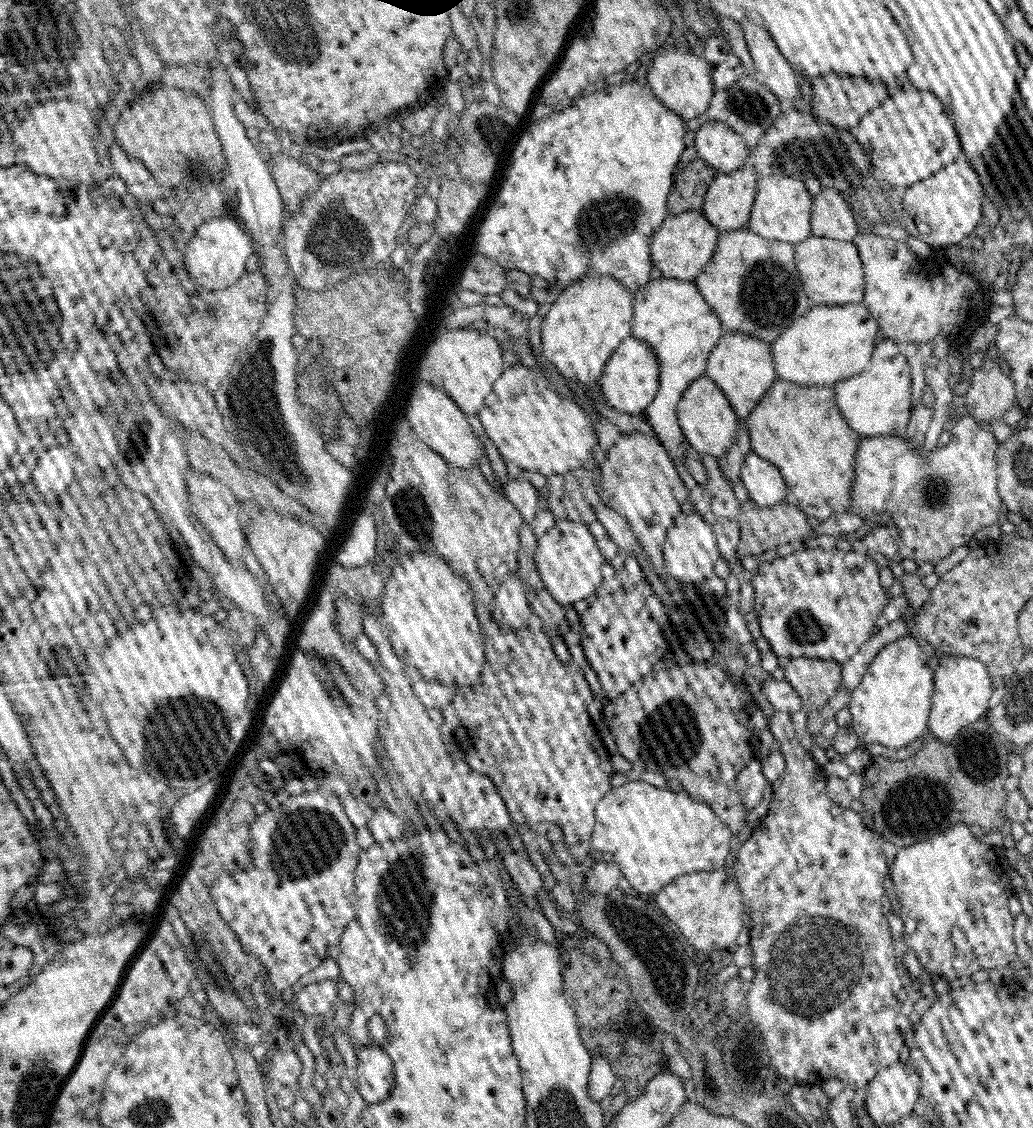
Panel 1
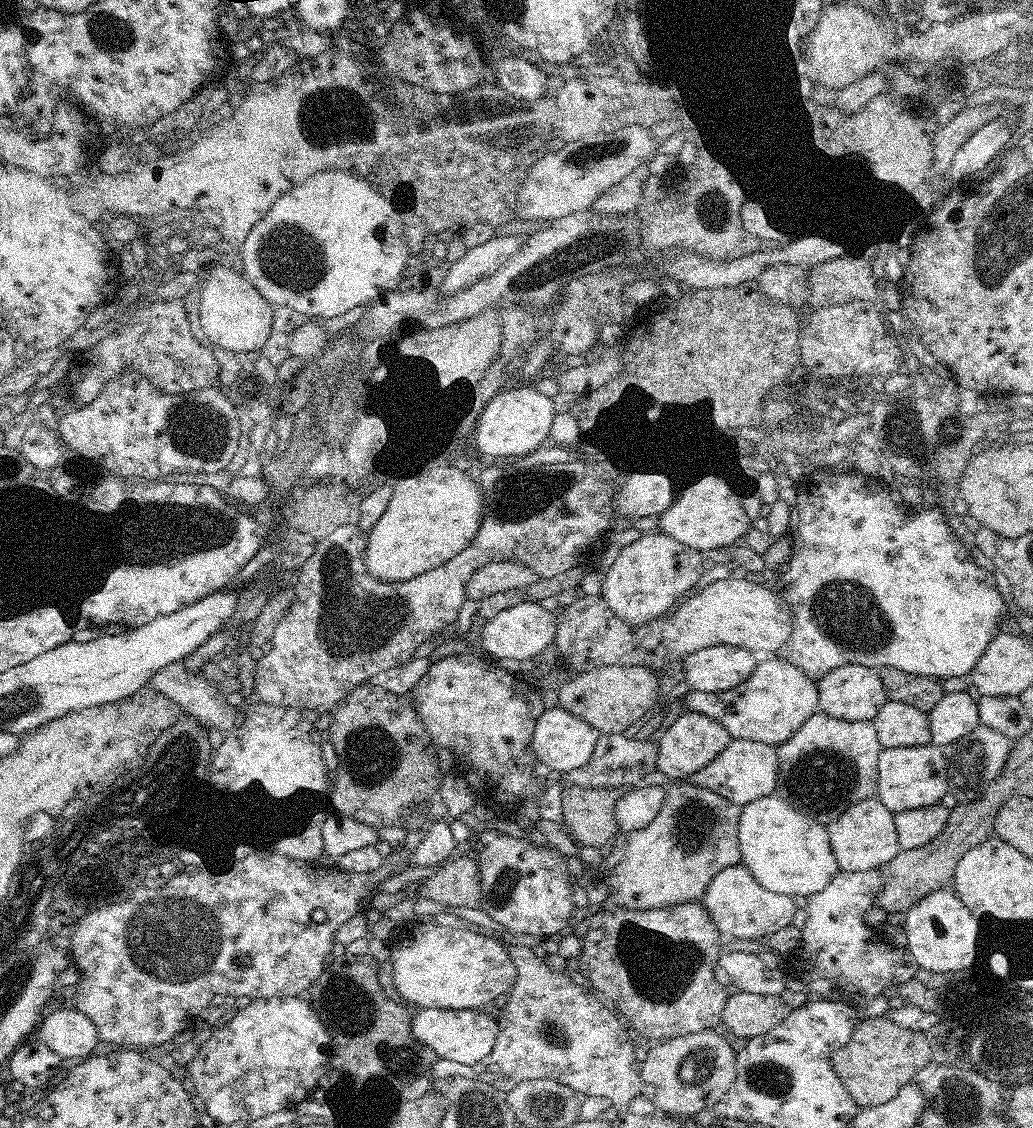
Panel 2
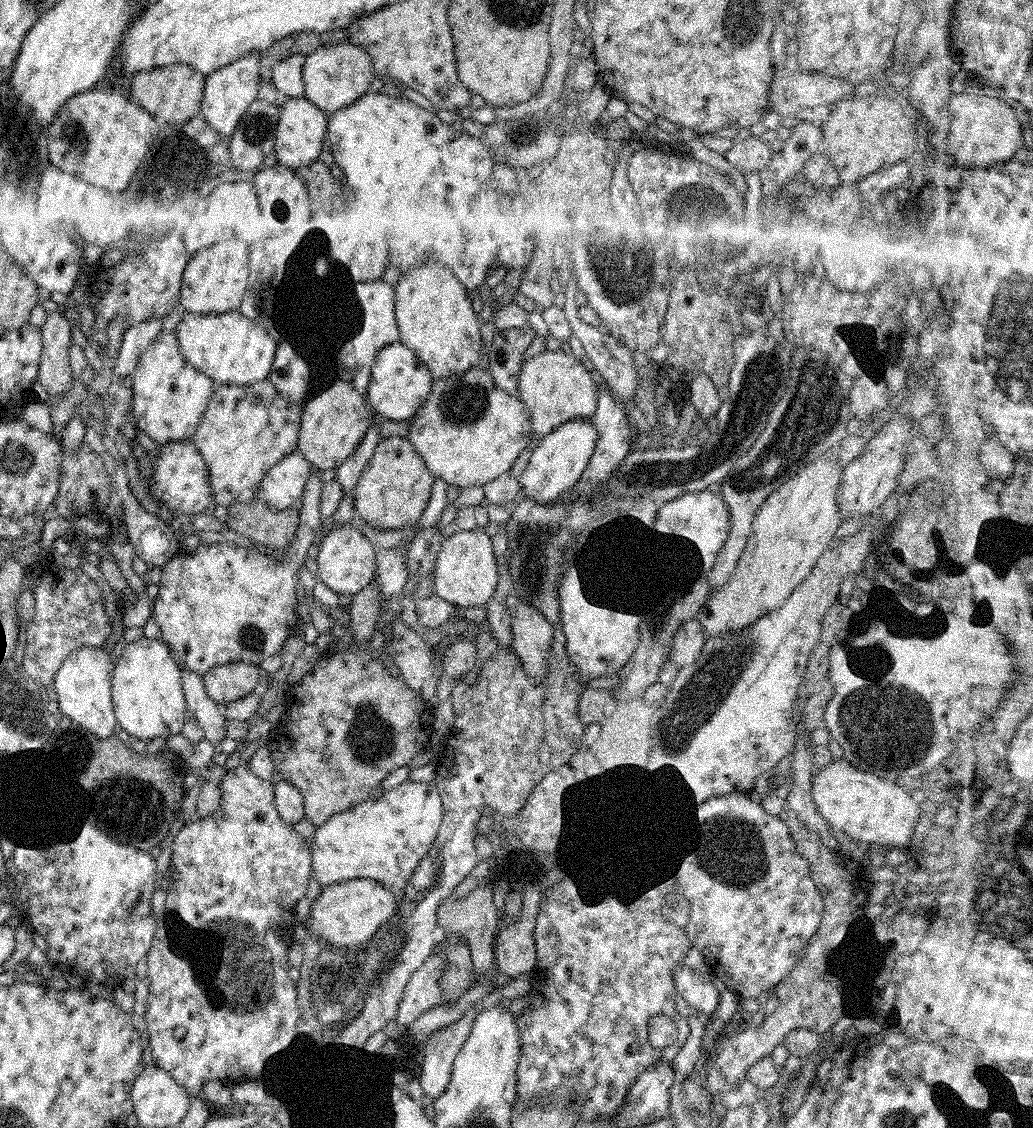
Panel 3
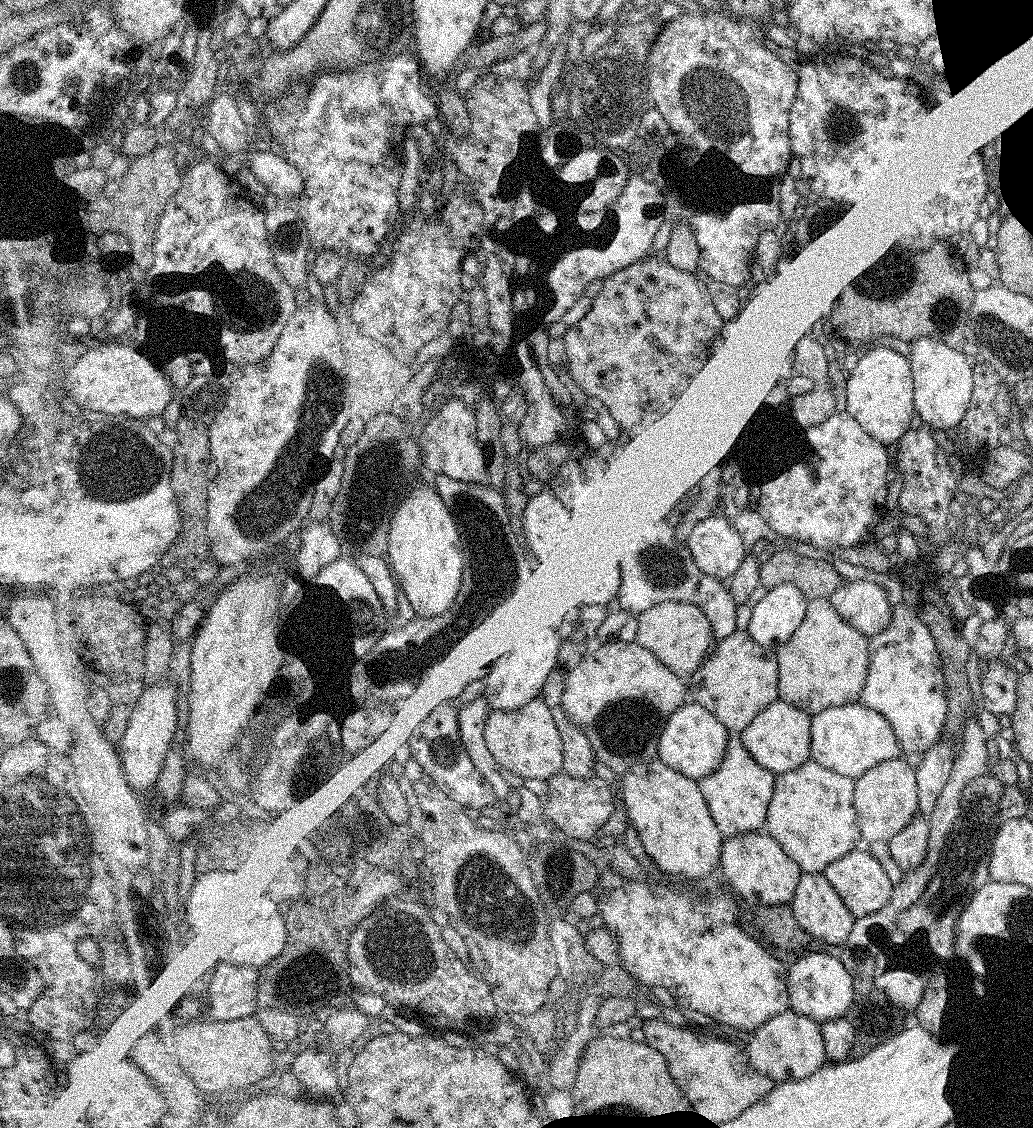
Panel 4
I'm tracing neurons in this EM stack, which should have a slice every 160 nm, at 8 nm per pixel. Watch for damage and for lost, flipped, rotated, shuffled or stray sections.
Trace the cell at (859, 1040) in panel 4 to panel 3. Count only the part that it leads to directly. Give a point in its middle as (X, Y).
(302, 43)

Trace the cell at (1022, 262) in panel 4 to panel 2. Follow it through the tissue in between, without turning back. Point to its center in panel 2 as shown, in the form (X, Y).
(414, 1122)

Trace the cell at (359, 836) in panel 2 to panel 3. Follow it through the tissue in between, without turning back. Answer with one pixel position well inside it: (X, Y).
(290, 802)

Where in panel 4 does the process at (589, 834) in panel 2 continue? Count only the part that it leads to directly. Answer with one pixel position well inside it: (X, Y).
(816, 578)

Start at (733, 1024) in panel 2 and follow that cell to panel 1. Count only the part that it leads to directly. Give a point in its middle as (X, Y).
(990, 394)

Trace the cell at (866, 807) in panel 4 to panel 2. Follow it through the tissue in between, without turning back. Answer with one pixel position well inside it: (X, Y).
(864, 837)

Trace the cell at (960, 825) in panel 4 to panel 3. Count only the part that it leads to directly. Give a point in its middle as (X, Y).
(185, 158)

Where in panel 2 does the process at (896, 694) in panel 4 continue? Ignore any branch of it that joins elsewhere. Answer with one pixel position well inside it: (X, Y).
(740, 908)

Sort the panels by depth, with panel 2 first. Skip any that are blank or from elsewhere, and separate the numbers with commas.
2, 1, 3, 4

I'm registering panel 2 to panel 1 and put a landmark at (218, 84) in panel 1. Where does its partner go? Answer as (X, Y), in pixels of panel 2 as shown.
(937, 178)

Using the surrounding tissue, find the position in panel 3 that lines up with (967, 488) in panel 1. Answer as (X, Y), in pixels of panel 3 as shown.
(75, 491)

